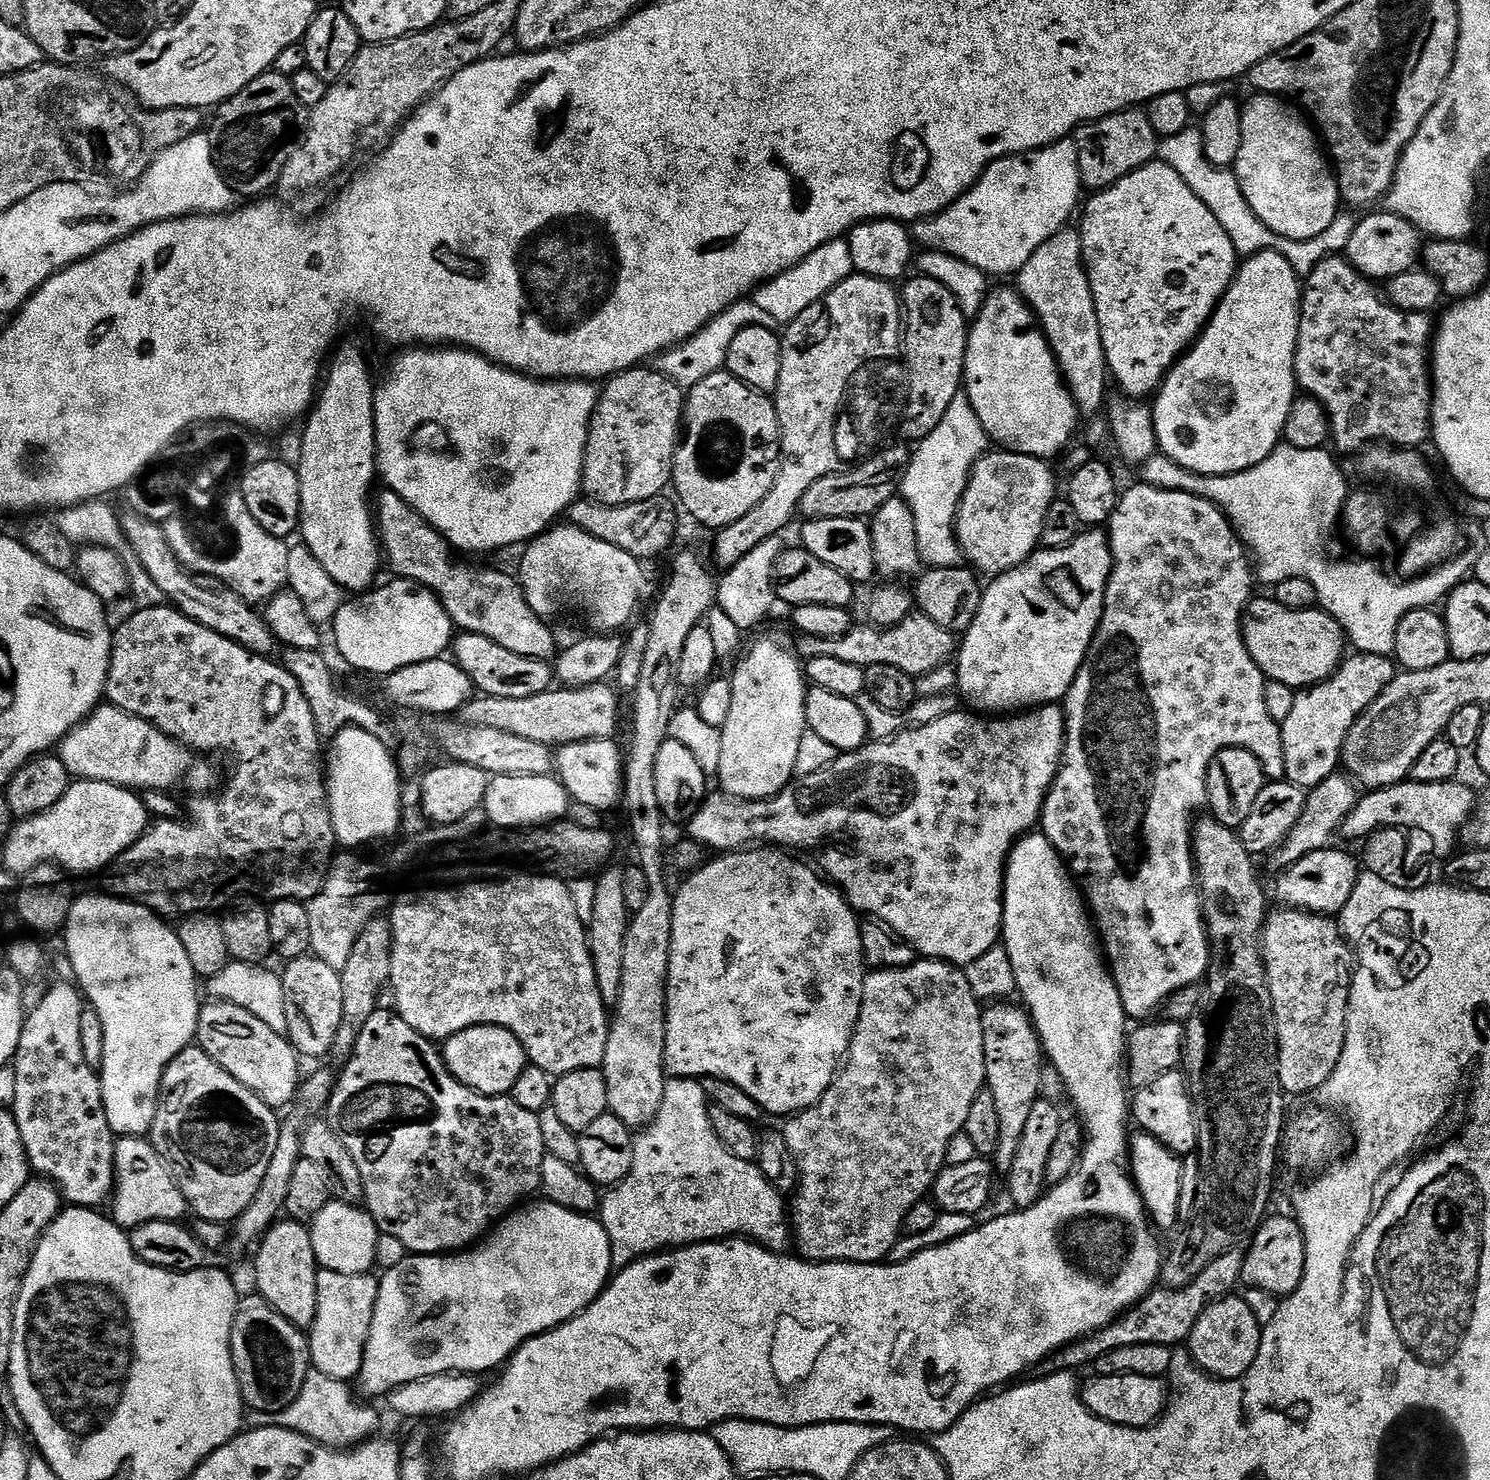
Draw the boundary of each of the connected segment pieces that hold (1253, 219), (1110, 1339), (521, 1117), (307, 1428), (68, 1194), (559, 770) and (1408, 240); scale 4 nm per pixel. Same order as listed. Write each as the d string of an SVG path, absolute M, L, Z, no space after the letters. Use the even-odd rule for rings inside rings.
M1189 126L1182 134L1165 137L1159 143L1158 156L1164 163L1178 171L1179 176L1190 186L1196 197L1215 216L1215 220L1227 232L1237 255L1247 258L1273 249L1277 245L1275 233L1269 231L1268 227L1250 210L1242 194L1239 177L1229 169L1213 167L1206 159L1203 133L1197 127Z
M1233 1250L1223 1252L1214 1258L1196 1280L1190 1281L1185 1288L1165 1288L1157 1286L1143 1296L1133 1308L1128 1309L1122 1316L1116 1317L1112 1323L1093 1332L1083 1340L1076 1340L1072 1344L1060 1349L1059 1352L1048 1357L1042 1368L1051 1374L1061 1370L1077 1370L1083 1364L1091 1365L1099 1356L1110 1350L1118 1350L1122 1346L1138 1346L1139 1344L1166 1344L1180 1346L1187 1341L1188 1335L1194 1330L1202 1310L1213 1300L1220 1300L1223 1296L1235 1293L1236 1284L1241 1283L1240 1275L1244 1265L1244 1252Z
M387 1006L377 1008L374 1014L370 1014L366 1026L362 1026L362 1034L355 1048L352 1049L352 1055L347 1057L345 1064L348 1065L345 1066L344 1073L335 1081L332 1097L328 1100L326 1116L329 1116L327 1119L332 1128L342 1138L346 1150L350 1150L354 1162L358 1162L358 1174L362 1174L364 1183L366 1211L372 1215L381 1233L386 1236L396 1236L404 1248L412 1254L452 1254L475 1245L493 1225L503 1220L517 1205L535 1197L532 1195L541 1191L542 1162L546 1149L540 1118L537 1113L522 1110L522 1106L518 1106L518 1102L514 1102L511 1095L483 1096L475 1088L468 1088L461 1080L454 1079L444 1064L443 1055L438 1054L437 1045L422 1034L418 1034L418 1030L414 1030L414 1026L405 1022L399 1012L391 1007L388 1008Z
M315 1370L309 1371L298 1398L294 1398L294 1402L290 1402L290 1406L282 1411L271 1413L271 1427L297 1432L337 1450L347 1450L363 1444L365 1440L371 1440L379 1433L376 1431L380 1428L380 1416L370 1405L363 1404L368 1402L356 1400L352 1387L347 1380L330 1378Z
M69 982L69 984L54 985L33 1008L31 1005L24 1022L24 1029L22 1030L22 1042L18 1042L18 1050L16 1051L16 1059L14 1061L14 1067L16 1069L14 1094L16 1097L12 1099L10 1111L13 1118L18 1122L18 1130L24 1139L24 1148L28 1151L28 1162L31 1171L39 1174L41 1177L55 1180L60 1185L60 1192L63 1199L69 1205L77 1208L91 1208L96 1210L101 1207L99 1204L107 1205L109 1203L112 1190L116 1187L116 1141L118 1137L112 1131L110 1122L106 1118L104 1099L102 1098L102 1086L100 1085L100 1077L97 1069L90 1067L82 1054L82 1010L85 1006L85 997L82 995L79 987L72 982Z
M583 740L573 744L561 744L554 752L554 772L561 784L568 790L568 795L575 803L585 804L595 808L597 813L604 814L607 808L621 803L624 795L624 767L626 765L626 752L623 747L611 740Z
M1376 211L1368 214L1373 216L1357 223L1356 229L1350 235L1346 259L1361 276L1373 282L1387 282L1392 277L1413 271L1417 267L1422 256L1422 233L1414 224L1392 212Z

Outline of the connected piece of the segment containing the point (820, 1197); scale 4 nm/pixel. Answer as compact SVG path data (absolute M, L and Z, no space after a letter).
M917 959L905 968L877 968L869 971L864 978L862 1006L856 1029L852 1032L852 1042L848 1045L848 1055L842 1061L832 1084L822 1094L822 1098L813 1108L797 1112L783 1125L782 1131L790 1150L796 1159L800 1171L800 1183L796 1185L794 1199L790 1204L790 1227L794 1237L794 1248L803 1259L809 1262L847 1262L850 1264L878 1264L891 1252L891 1248L900 1241L904 1232L906 1214L914 1210L919 1200L925 1199L932 1191L936 1175L946 1166L946 1150L950 1138L963 1132L966 1118L970 1115L970 1106L974 1098L985 1091L988 1075L986 1074L986 1054L982 1038L982 1004L976 998L967 982L967 974L957 965L944 960Z

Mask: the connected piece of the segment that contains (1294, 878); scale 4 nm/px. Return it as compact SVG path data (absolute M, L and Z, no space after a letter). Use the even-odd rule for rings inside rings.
M1329 846L1306 854L1289 868L1283 869L1276 880L1276 896L1284 906L1299 906L1304 910L1315 910L1320 914L1339 914L1344 911L1350 894L1358 882L1361 865L1348 852L1339 852L1335 846ZM1357 864L1357 865L1356 865Z

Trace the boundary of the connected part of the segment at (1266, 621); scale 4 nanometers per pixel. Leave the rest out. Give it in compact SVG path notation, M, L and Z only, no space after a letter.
M1253 598L1244 609L1242 627L1246 650L1260 667L1260 673L1297 690L1335 672L1346 655L1344 629L1330 613L1316 606L1288 608L1275 598Z

